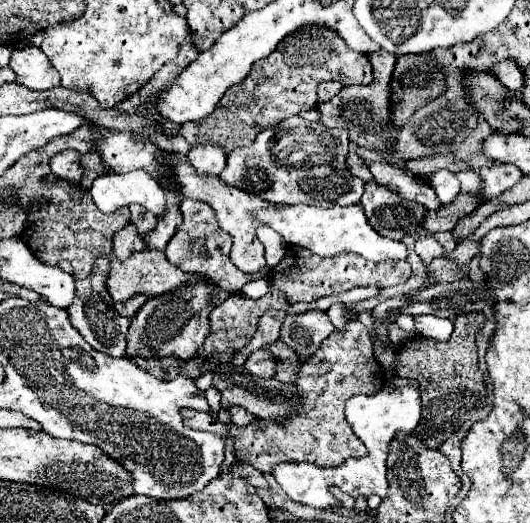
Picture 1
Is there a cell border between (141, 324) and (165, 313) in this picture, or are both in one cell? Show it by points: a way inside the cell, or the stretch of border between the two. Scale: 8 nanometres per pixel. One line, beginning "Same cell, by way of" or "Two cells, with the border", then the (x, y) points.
Same cell, by way of (141, 317), (156, 302)

